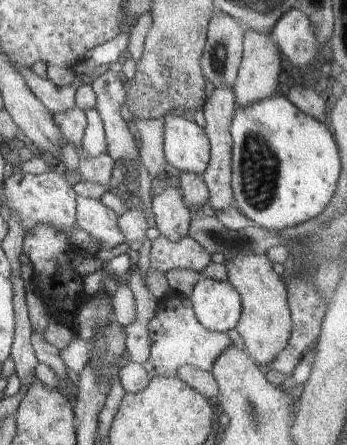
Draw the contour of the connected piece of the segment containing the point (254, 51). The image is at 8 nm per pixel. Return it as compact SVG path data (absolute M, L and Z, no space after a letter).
M247 28L243 38L243 60L239 65L238 76L233 84L233 94L236 108L243 108L261 100L267 100L275 95L281 72L281 54L271 35L261 34Z

